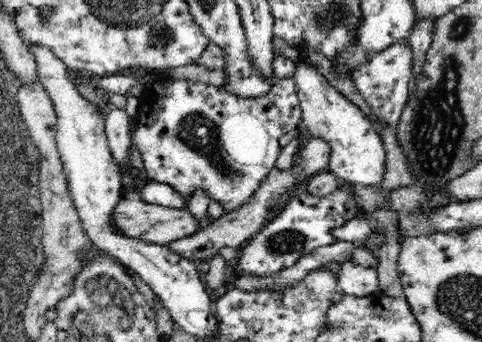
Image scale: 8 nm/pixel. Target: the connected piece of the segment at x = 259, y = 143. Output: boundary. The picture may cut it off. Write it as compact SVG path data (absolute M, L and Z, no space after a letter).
M155 76L154 80L144 86L139 99L132 141L141 153L149 181L170 185L187 203L193 191L200 189L212 201L219 201L224 213L229 213L245 205L265 177L280 163L283 156L279 139L297 128L301 119L301 102L293 78L275 80L267 95L237 97L219 86L193 79L170 81L165 76Z

